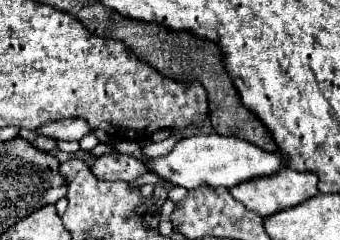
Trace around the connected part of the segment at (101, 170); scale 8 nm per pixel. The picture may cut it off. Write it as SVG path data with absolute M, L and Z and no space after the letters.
M121 153L97 157L97 161L93 163L91 169L97 177L107 179L107 181L131 183L137 177L145 175L145 165L141 161L137 161L135 157L129 157L129 155L121 155Z

